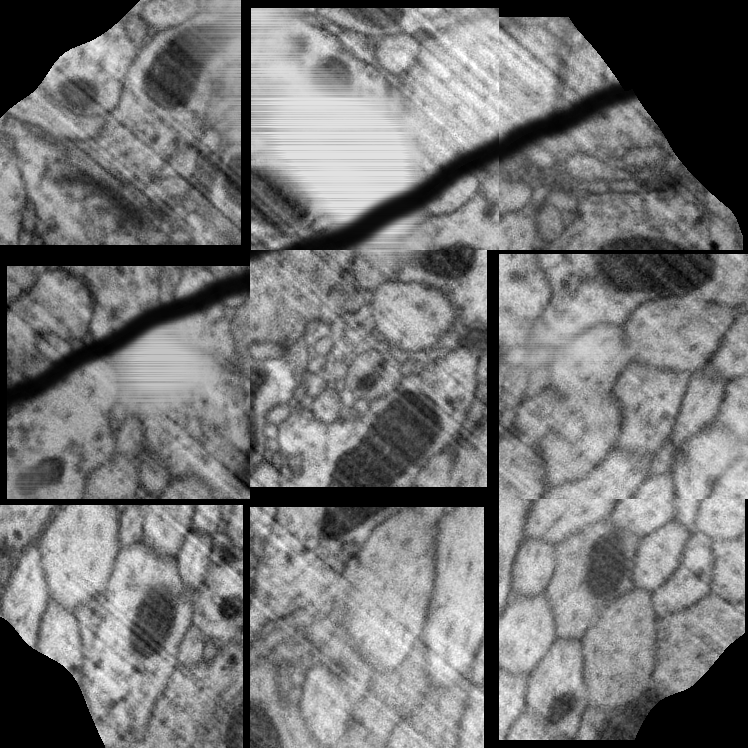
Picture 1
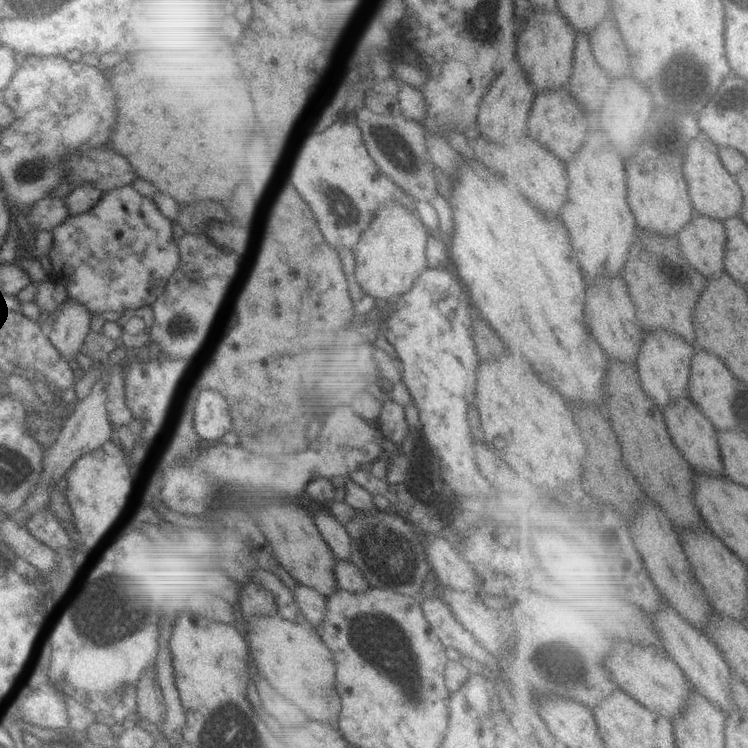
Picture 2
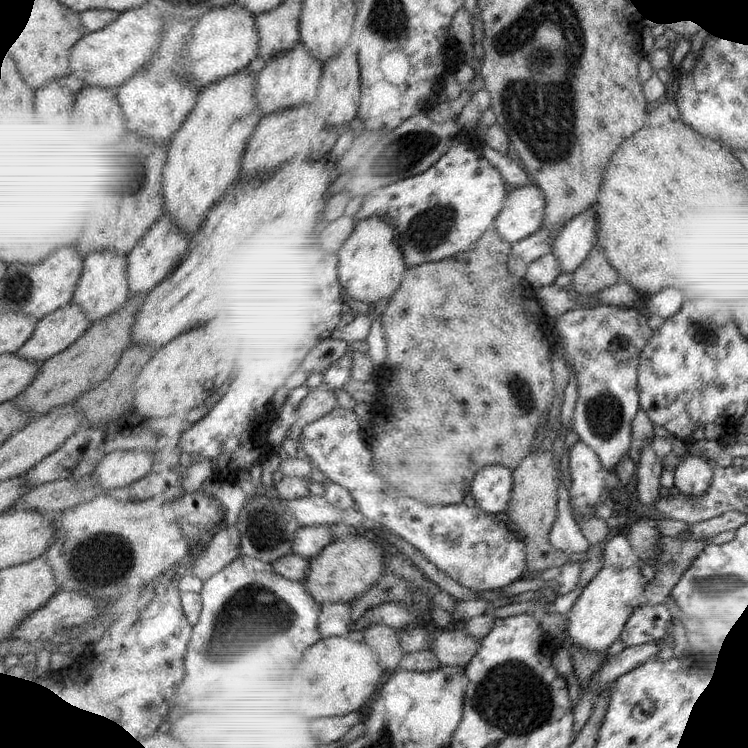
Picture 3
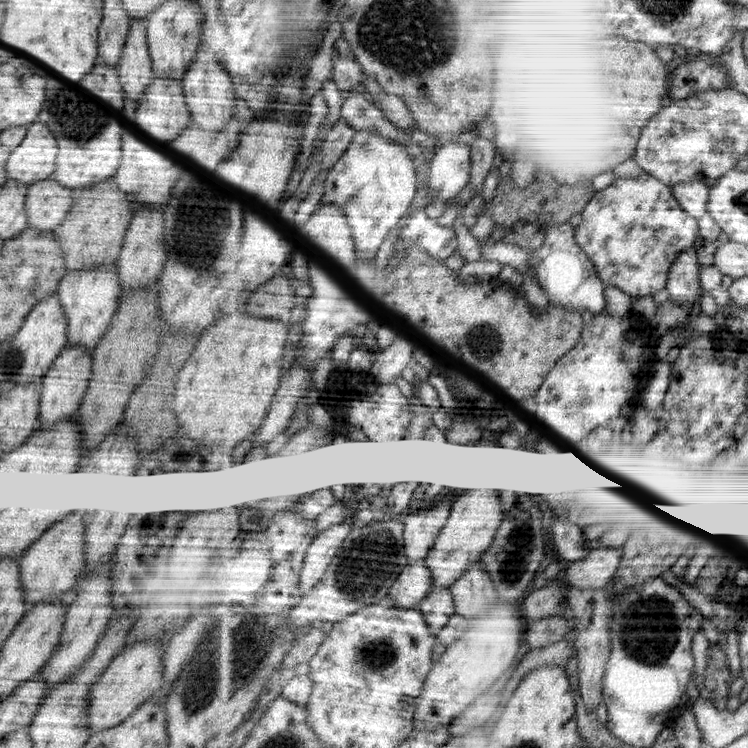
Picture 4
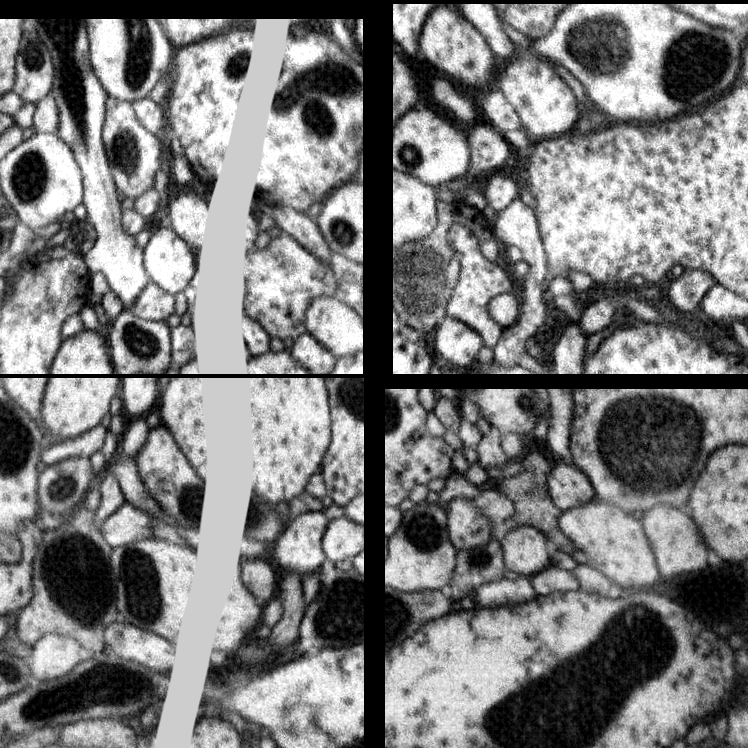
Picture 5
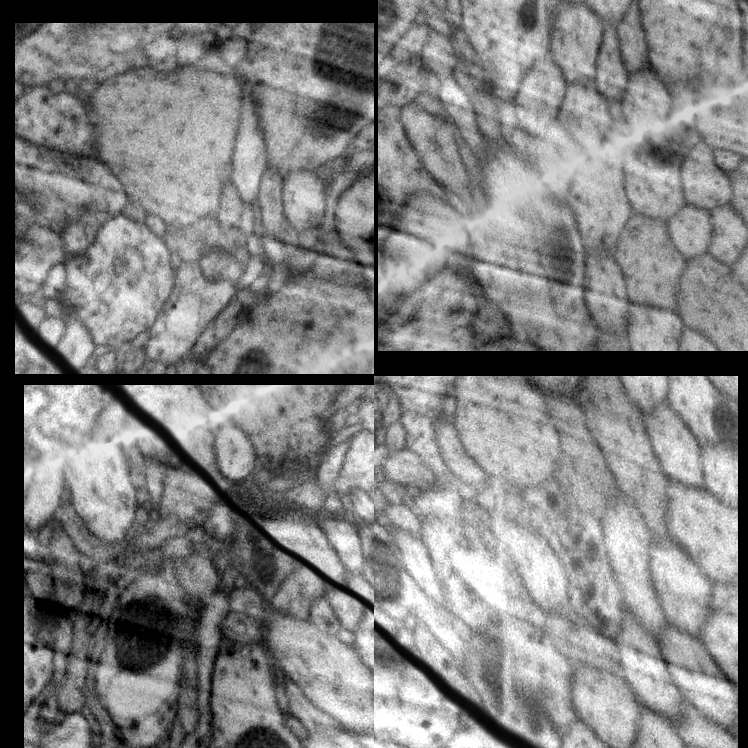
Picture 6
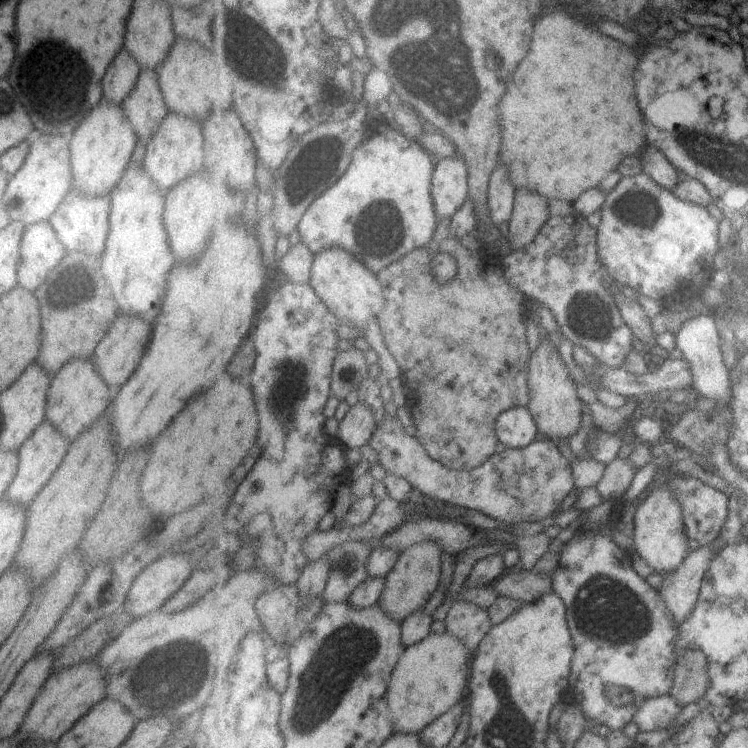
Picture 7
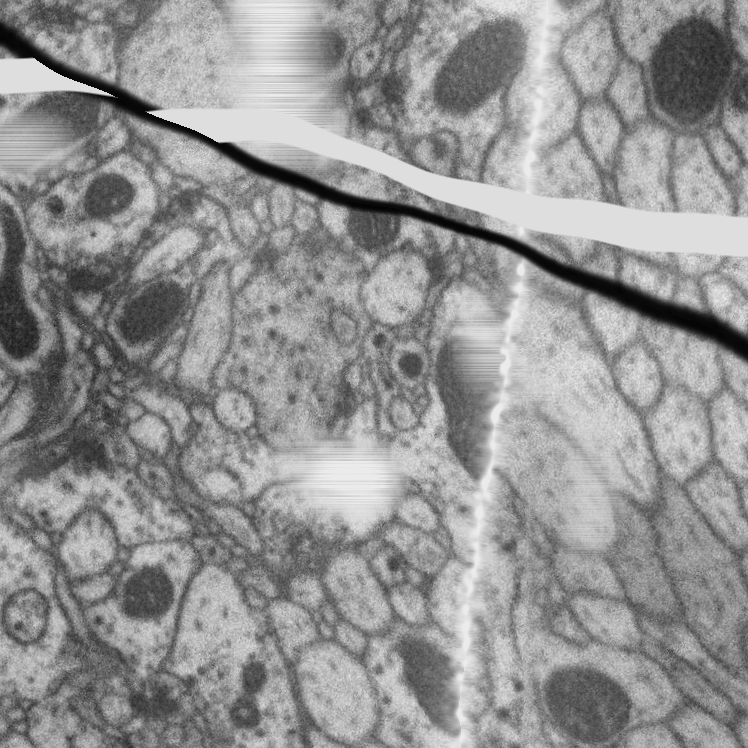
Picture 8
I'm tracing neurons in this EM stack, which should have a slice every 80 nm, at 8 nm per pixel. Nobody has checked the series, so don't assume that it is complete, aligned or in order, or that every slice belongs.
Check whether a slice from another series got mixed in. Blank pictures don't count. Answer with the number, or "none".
5

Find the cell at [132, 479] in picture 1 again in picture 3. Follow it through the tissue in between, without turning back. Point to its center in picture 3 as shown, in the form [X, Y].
[387, 644]

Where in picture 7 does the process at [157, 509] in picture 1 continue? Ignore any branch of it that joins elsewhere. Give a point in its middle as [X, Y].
[418, 576]

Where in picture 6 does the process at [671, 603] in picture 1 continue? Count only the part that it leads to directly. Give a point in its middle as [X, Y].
[731, 234]

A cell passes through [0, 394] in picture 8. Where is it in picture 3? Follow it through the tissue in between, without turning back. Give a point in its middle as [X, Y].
[740, 581]

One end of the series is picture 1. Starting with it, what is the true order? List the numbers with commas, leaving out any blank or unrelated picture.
1, 8, 7, 3, 2, 6, 4

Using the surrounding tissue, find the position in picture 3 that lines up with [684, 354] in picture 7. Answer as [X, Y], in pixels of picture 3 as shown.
[675, 490]

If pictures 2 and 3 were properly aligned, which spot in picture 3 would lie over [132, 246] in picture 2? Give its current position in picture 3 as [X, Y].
[684, 361]

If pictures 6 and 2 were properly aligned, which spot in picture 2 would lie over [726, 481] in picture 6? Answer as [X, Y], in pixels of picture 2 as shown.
[740, 458]

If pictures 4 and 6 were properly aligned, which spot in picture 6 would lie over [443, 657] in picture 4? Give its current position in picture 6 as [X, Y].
[339, 649]

